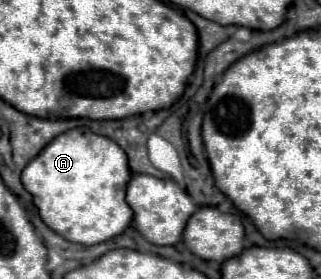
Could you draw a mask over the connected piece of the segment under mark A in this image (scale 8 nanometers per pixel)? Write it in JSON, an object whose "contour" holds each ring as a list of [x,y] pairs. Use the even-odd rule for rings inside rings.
{"contour":[[[75,127],[55,137],[21,171],[21,183],[31,193],[43,223],[79,245],[97,245],[123,233],[133,211],[125,203],[125,187],[131,179],[125,151],[111,141],[91,133],[87,127]]]}

